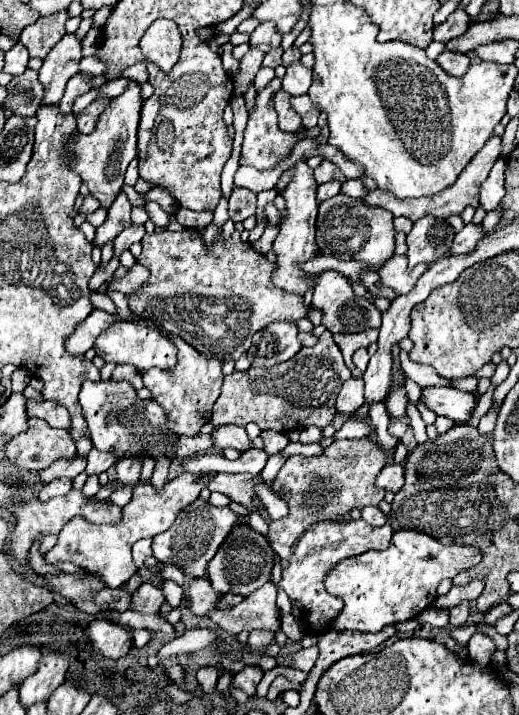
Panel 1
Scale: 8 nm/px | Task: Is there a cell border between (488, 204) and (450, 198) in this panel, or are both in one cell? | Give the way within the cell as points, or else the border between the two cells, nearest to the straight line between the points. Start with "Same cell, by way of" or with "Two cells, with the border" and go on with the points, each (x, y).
Two cells, with the border (479, 205), (480, 186), (482, 185), (482, 182), (484, 182), (484, 180), (491, 174), (491, 169), (494, 167), (494, 164), (499, 160), (500, 157)

